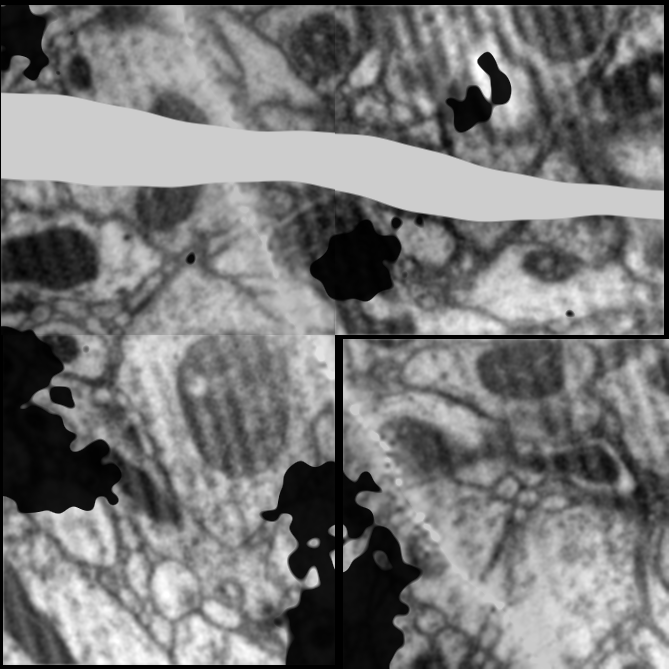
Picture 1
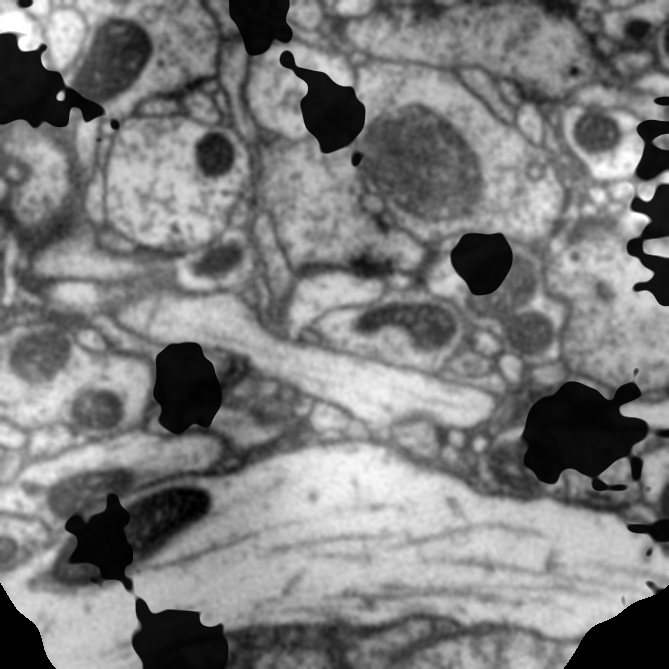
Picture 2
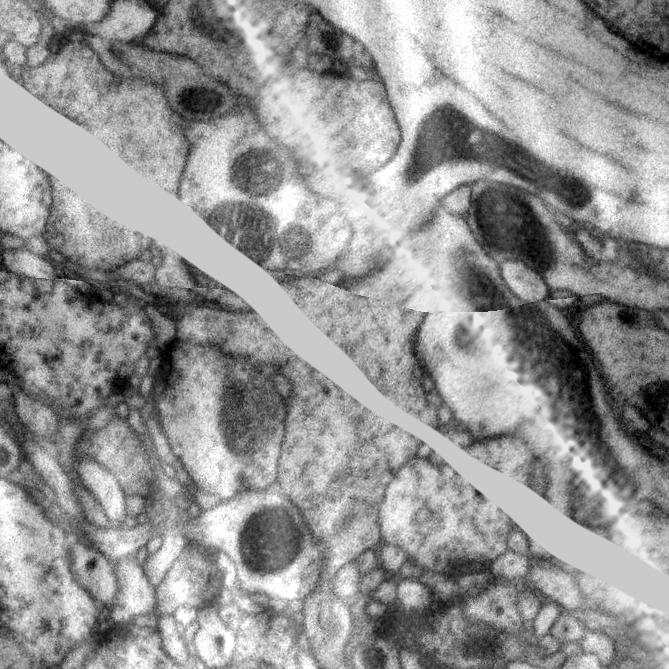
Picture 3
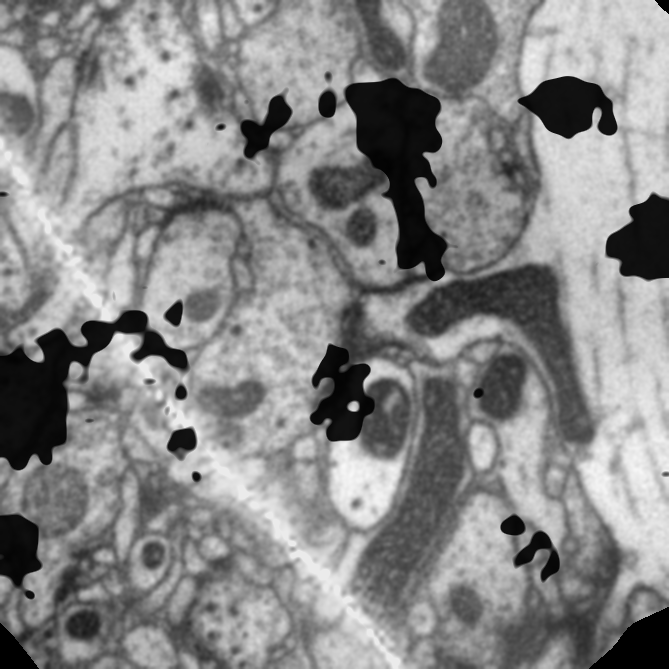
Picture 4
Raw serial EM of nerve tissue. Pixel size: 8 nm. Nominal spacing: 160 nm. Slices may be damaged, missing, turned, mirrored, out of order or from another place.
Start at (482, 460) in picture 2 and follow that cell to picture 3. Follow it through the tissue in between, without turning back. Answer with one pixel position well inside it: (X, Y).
(322, 39)

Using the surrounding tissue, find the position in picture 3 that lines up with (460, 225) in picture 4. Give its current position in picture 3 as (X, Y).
(343, 137)

